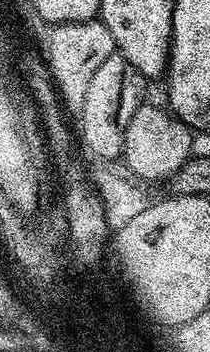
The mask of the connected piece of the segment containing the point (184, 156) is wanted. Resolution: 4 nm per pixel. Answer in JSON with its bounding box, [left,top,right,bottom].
[122,103,193,183]

